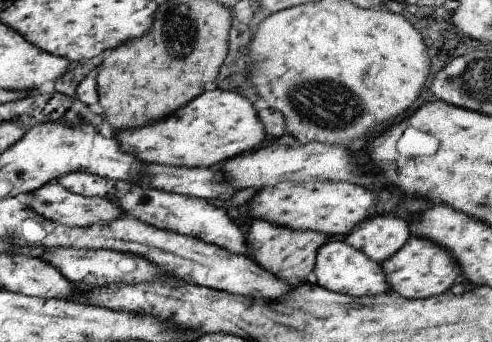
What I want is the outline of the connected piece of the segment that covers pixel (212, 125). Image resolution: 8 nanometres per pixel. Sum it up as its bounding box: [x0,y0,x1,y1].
[115,89,263,169]

